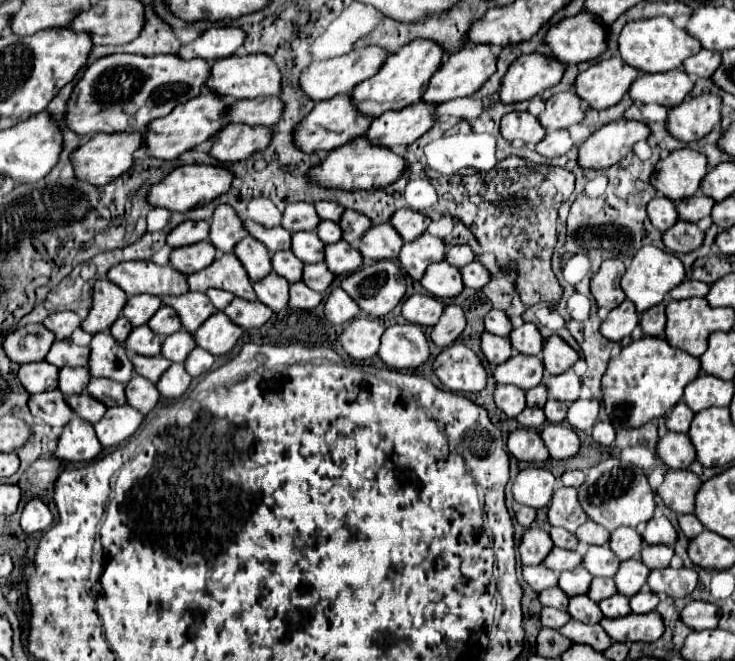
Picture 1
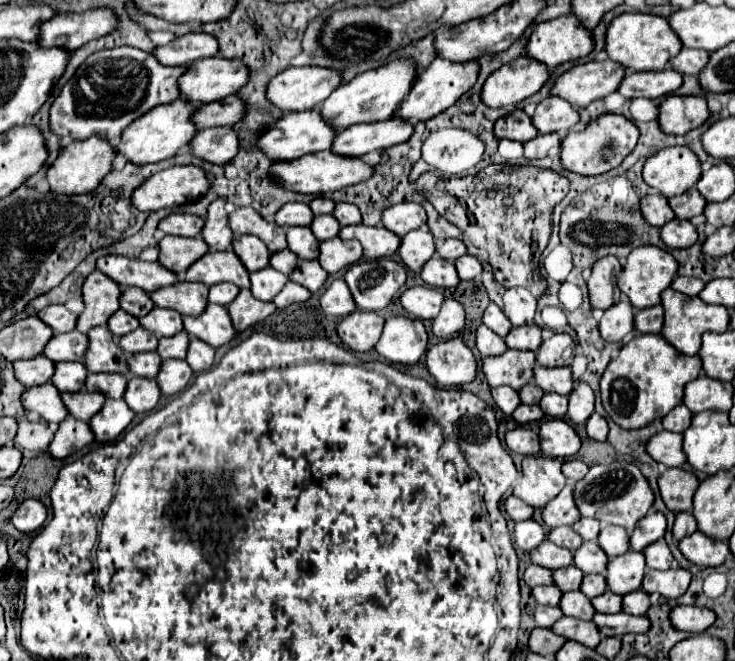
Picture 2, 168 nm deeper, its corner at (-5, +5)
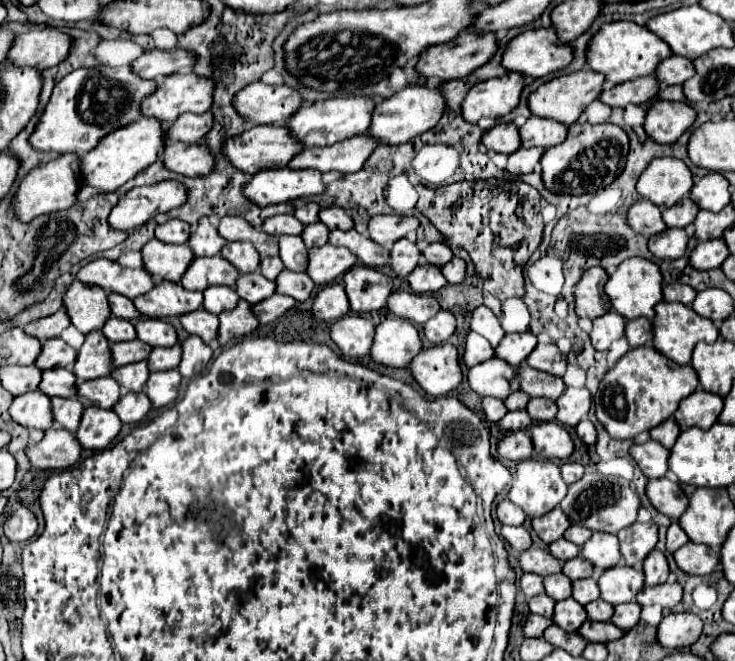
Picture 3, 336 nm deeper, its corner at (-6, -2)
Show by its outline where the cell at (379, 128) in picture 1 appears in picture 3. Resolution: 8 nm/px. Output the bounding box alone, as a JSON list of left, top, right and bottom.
[290,135,378,173]

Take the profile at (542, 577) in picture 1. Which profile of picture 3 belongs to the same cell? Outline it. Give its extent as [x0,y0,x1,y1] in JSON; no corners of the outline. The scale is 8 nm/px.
[520,573,544,599]

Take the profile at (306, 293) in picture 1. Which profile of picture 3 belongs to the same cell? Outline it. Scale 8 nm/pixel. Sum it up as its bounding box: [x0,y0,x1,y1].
[254,293,296,325]

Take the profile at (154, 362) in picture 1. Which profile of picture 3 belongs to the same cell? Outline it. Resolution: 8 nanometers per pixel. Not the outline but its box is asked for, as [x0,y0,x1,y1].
[112,363,150,393]

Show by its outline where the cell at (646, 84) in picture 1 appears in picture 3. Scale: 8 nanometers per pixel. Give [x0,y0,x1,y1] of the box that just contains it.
[600,75,660,107]

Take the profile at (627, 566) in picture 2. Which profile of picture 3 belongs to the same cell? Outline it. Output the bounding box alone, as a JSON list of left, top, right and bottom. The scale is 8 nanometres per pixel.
[598,565,644,605]

